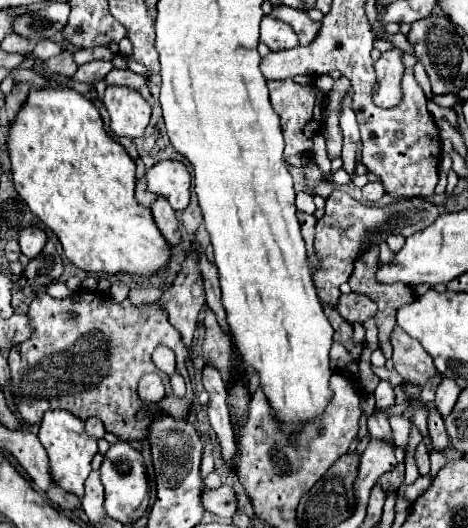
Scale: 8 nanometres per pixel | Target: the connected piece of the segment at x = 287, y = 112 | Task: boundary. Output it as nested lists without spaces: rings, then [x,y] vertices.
[[[278,80],[278,82],[268,82],[270,90],[270,102],[274,112],[280,116],[280,126],[284,132],[284,142],[286,150],[284,156],[300,156],[300,154],[310,154],[314,150],[314,132],[320,128],[322,122],[322,102],[324,94],[316,88],[314,84],[296,84],[294,80]]]

